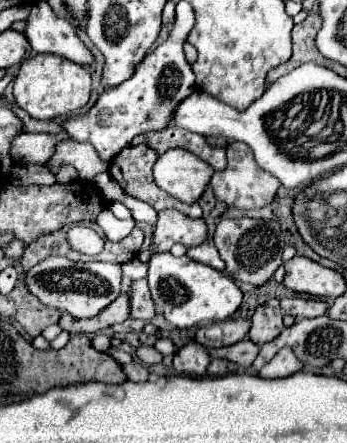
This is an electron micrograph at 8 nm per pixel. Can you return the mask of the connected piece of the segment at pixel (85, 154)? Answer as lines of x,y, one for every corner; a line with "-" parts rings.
63,139
55,145
53,157
47,161
49,167
61,167
61,165
73,165
81,179
91,181
97,173
103,173
109,169
109,163
101,161
97,151
93,151
91,143
79,143
73,139

